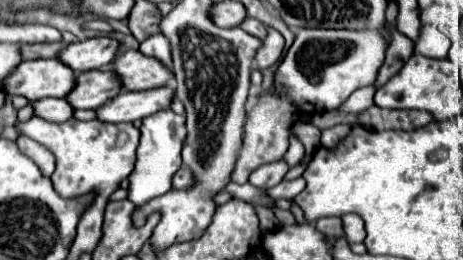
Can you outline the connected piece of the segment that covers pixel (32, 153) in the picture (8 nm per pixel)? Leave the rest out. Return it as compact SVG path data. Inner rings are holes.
M18 136L16 144L18 144L20 152L24 152L26 156L30 156L40 166L40 170L42 170L44 176L52 176L56 160L54 160L54 154L50 154L50 150L42 148L42 144L30 140L28 136Z

